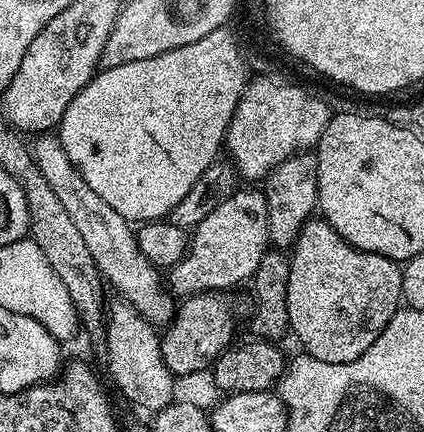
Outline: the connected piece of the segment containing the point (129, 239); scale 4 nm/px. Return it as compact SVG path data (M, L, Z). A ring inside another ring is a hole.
M39 134L34 137L34 140L33 155L37 166L41 174L45 174L45 182L49 182L49 187L53 189L53 194L57 194L61 206L65 206L69 219L77 226L81 239L89 249L89 254L93 254L93 262L97 266L99 275L110 287L112 284L119 291L116 293L131 304L133 310L152 326L170 324L175 319L176 301L166 291L162 292L162 288L165 288L164 277L163 280L159 277L160 269L151 264L149 258L142 253L132 221L117 214L117 210L113 210L113 206L109 206L105 198L100 198L89 187L89 182L85 182L85 178L69 158L58 135Z

